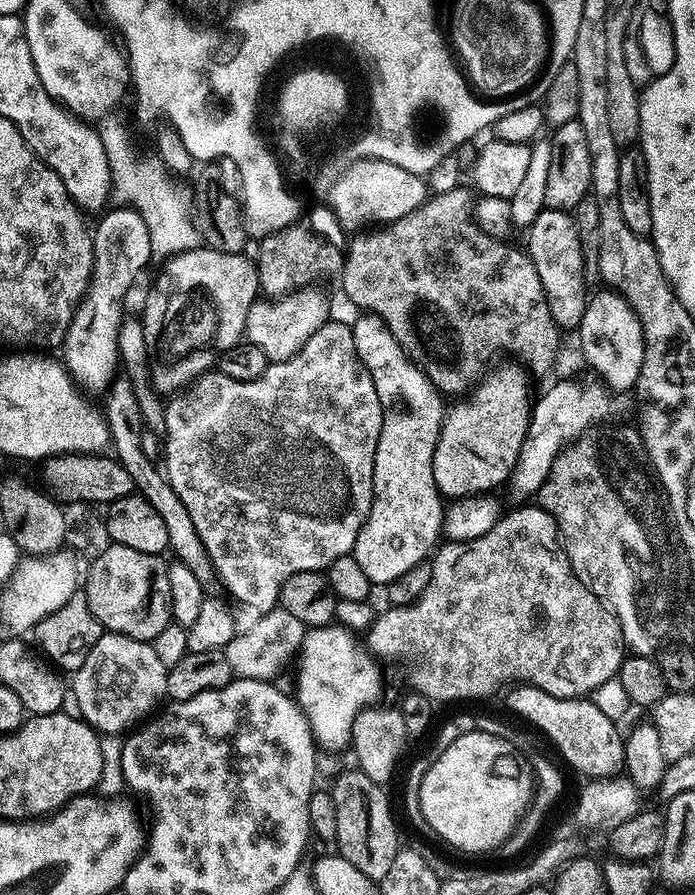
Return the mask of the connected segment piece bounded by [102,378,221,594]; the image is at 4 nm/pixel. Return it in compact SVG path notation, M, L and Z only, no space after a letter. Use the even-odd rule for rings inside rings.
M126 378L113 380L107 391L107 396L108 402L102 406L102 410L105 420L108 422L111 451L130 474L135 491L144 496L146 502L150 502L150 506L154 506L154 510L158 510L162 522L166 522L166 538L171 555L176 555L173 557L194 573L194 578L198 578L205 594L215 593L217 591L215 588L221 587L220 578L216 575L212 559L208 557L202 546L202 538L198 538L198 530L194 530L194 521L186 511L186 506L182 506L182 498L178 498L178 494L174 494L170 482L158 467L157 461L155 464L148 457L147 450L144 449L146 425L142 418L142 410L138 406L138 398L134 398L134 390L130 386L130 382Z

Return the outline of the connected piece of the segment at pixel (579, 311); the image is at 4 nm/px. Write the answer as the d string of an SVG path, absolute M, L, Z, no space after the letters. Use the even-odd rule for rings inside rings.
M545 207L526 229L526 236L526 251L534 262L534 270L538 270L538 278L542 278L542 290L546 294L546 302L550 306L550 314L556 327L561 330L579 329L582 314L586 314L590 292L584 283L582 242L578 242L575 215L559 212L557 208Z

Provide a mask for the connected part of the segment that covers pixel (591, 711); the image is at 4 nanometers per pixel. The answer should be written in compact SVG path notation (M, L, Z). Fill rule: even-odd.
M532 684L516 686L507 693L508 708L516 716L529 720L540 732L548 735L548 740L560 751L559 759L569 764L576 772L581 772L584 778L611 778L624 767L624 742L625 737L620 736L617 721L606 718L598 706L594 706L591 699L577 698L574 700L559 700L557 696L546 694L546 690L535 688Z

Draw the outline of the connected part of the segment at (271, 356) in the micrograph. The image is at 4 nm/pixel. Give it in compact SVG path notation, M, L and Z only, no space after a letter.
M309 286L279 298L257 298L246 314L245 339L262 349L269 363L288 361L300 352L318 329L329 319L329 297Z

